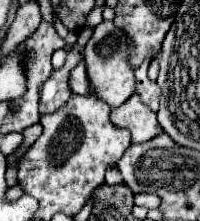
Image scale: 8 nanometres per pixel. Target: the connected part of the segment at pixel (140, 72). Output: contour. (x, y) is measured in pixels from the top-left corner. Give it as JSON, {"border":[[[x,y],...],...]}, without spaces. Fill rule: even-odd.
{"border":[[[146,58],[141,66],[135,70],[135,74],[137,74],[137,94],[141,96],[141,100],[151,110],[157,110],[159,108],[159,100],[161,100],[161,88],[157,86],[157,82],[151,82],[147,75],[151,60],[151,58]]]}

